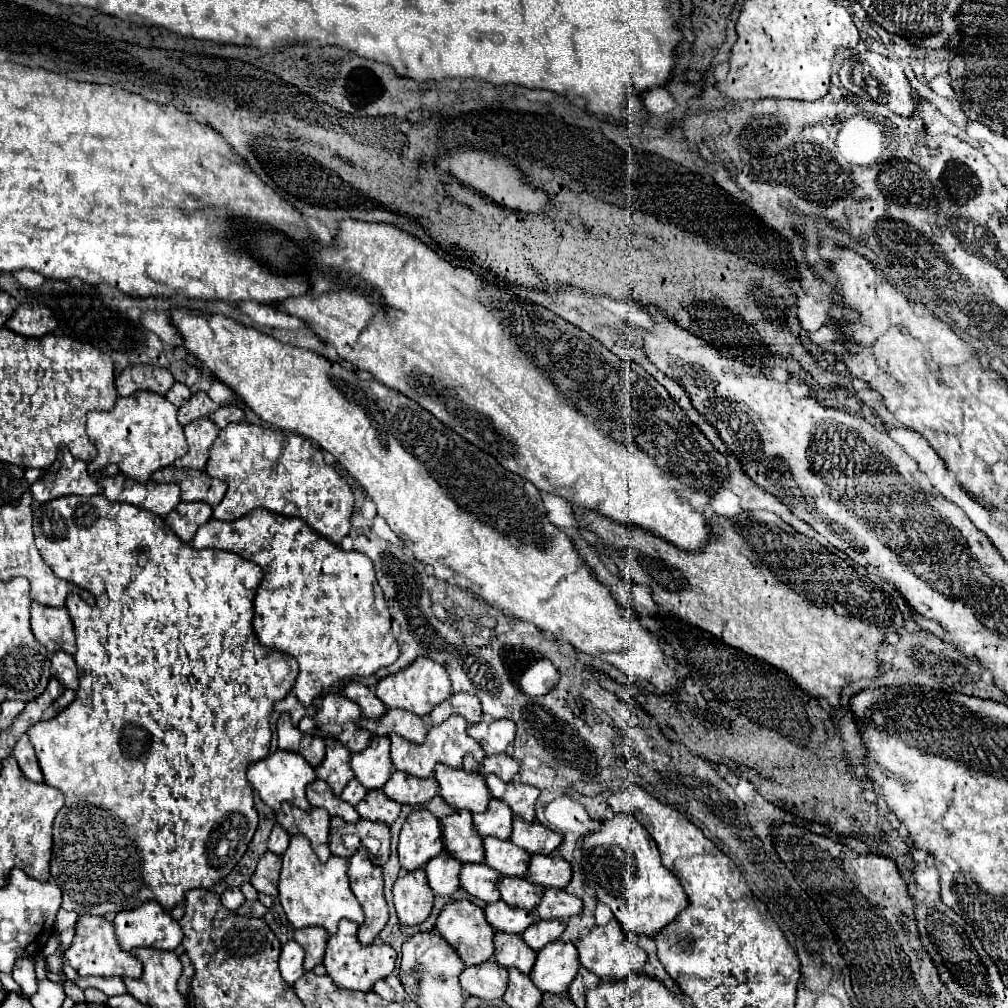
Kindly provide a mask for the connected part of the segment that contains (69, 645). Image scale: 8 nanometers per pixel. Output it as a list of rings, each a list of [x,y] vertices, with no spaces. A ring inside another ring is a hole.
[[[32,601],[32,633],[34,637],[48,649],[48,651],[76,651],[74,641],[74,629],[72,621],[66,609],[54,609],[44,607],[36,601]]]

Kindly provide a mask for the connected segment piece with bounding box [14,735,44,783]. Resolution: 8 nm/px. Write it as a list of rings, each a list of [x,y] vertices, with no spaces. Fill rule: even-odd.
[[[22,735],[20,741],[16,743],[14,757],[18,759],[18,765],[20,765],[22,773],[30,781],[34,781],[34,783],[42,783],[44,781],[40,765],[38,765],[38,759],[36,759],[36,753],[34,753],[34,747],[32,747],[32,743],[30,743],[30,739],[26,735]]]

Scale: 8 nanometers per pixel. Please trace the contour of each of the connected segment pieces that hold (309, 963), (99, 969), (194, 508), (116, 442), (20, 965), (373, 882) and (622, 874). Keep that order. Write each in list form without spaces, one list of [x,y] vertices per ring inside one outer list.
[[[308,927],[308,929],[296,929],[294,939],[304,947],[306,959],[304,959],[304,969],[312,971],[316,965],[322,963],[326,941],[328,941],[328,931],[320,927]]]
[[[82,915],[78,917],[76,923],[76,937],[66,951],[66,963],[76,969],[80,977],[132,977],[140,979],[142,977],[142,965],[140,959],[132,957],[130,953],[122,951],[116,935],[114,935],[114,925],[106,921],[104,917],[94,917],[94,915]]]
[[[180,503],[172,513],[164,517],[172,533],[180,537],[180,541],[190,543],[196,529],[212,519],[212,507],[206,503]]]
[[[140,391],[132,397],[118,399],[112,411],[88,413],[86,431],[90,441],[98,449],[98,457],[88,463],[88,471],[96,473],[114,463],[126,477],[146,483],[154,471],[172,465],[176,459],[188,453],[184,429],[176,421],[176,413],[178,407],[174,407],[162,395],[150,391]]]
[[[24,957],[18,959],[14,965],[14,971],[12,971],[12,977],[20,985],[20,989],[24,991],[26,997],[32,997],[36,993],[38,981],[34,975],[34,961],[32,959],[24,959]]]
[[[360,849],[350,857],[350,889],[360,901],[366,921],[358,929],[358,941],[362,945],[372,943],[388,923],[388,903],[382,893],[382,869],[372,865],[366,851]]]
[[[614,815],[614,819],[602,821],[596,833],[584,837],[580,867],[586,885],[596,893],[598,901],[612,909],[628,935],[654,937],[688,905],[680,881],[662,865],[656,843],[630,815]]]

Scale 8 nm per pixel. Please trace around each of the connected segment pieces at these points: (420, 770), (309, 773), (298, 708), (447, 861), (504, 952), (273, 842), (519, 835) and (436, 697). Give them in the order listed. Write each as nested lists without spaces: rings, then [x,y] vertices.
[[[452,715],[442,725],[430,727],[426,741],[422,745],[416,745],[416,743],[392,733],[390,735],[390,739],[392,739],[392,747],[390,747],[392,765],[398,771],[404,771],[404,773],[414,775],[414,777],[430,777],[438,763],[444,763],[444,765],[454,767],[454,769],[462,769],[462,759],[466,753],[472,753],[476,761],[482,761],[486,757],[486,753],[484,753],[484,749],[480,749],[480,745],[476,741],[472,741],[472,737],[468,737],[466,729],[468,729],[468,721],[464,721],[464,717]]]
[[[276,751],[272,755],[268,755],[262,761],[256,761],[254,765],[248,767],[248,781],[250,785],[256,789],[256,793],[260,795],[260,799],[274,811],[280,809],[280,805],[284,801],[300,807],[300,809],[308,809],[310,803],[306,799],[306,787],[316,779],[314,769],[308,765],[308,761],[304,761],[304,757],[300,757],[298,753],[292,751]]]
[[[288,693],[288,697],[282,699],[282,701],[278,701],[278,703],[274,705],[274,709],[280,711],[280,713],[286,713],[286,711],[288,711],[294,725],[298,725],[298,721],[306,715],[306,707],[294,697],[294,693]]]
[[[446,851],[430,859],[424,867],[428,875],[428,883],[436,895],[452,895],[454,891],[458,891],[460,869],[462,869],[462,863],[456,861],[454,857],[448,857]]]
[[[494,933],[494,961],[506,969],[514,967],[522,973],[530,973],[534,967],[536,953],[524,945],[520,935],[510,933]]]
[[[276,825],[272,835],[270,835],[270,839],[268,839],[268,849],[272,853],[276,853],[276,855],[282,855],[286,851],[288,843],[290,843],[290,835],[280,825]]]
[[[514,817],[512,827],[514,829],[512,829],[510,841],[520,849],[526,849],[528,853],[550,855],[564,839],[560,833],[544,827],[542,823],[526,823],[526,821],[520,821],[520,817]]]
[[[418,657],[410,667],[396,675],[388,675],[378,681],[376,695],[388,709],[404,709],[418,717],[428,715],[436,705],[446,701],[446,697],[452,693],[450,689],[450,677],[442,665],[428,657]]]

